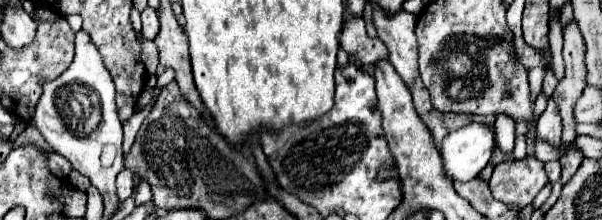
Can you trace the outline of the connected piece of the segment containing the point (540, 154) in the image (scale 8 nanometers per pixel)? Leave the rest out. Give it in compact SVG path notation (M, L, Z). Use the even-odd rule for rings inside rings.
M534 140L536 146L536 158L540 162L550 162L550 160L558 160L562 156L560 148L548 148L548 144L540 144L538 140Z

